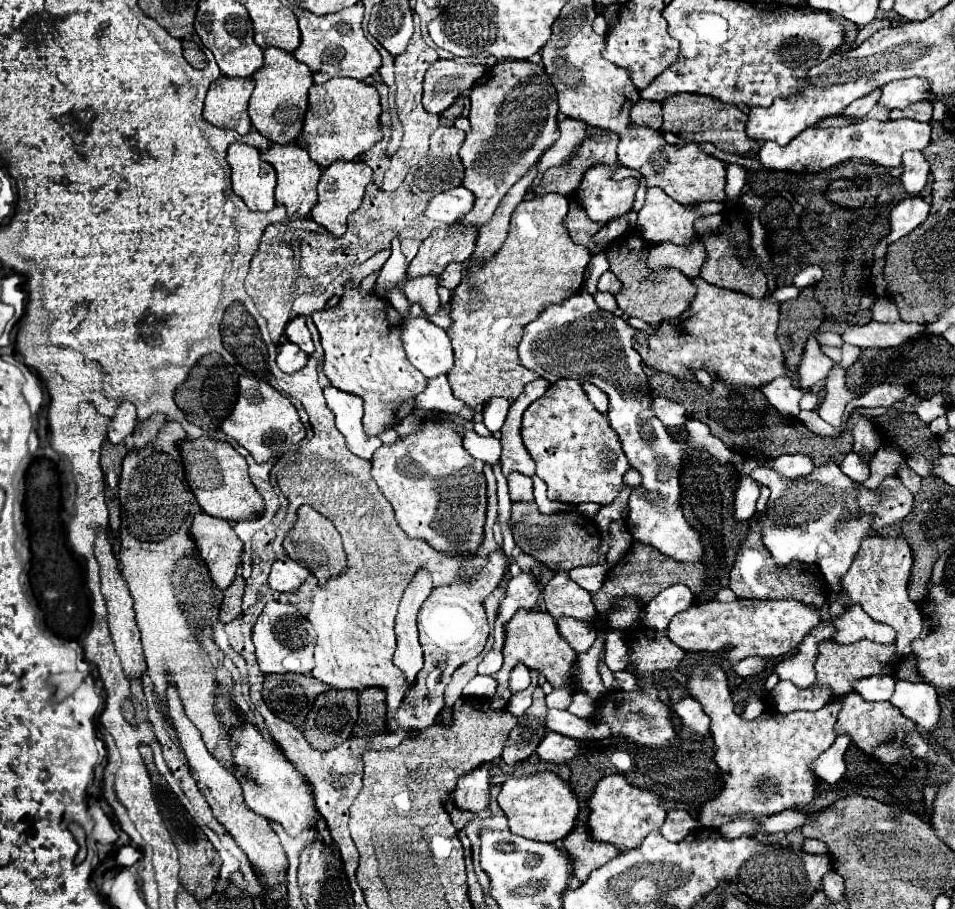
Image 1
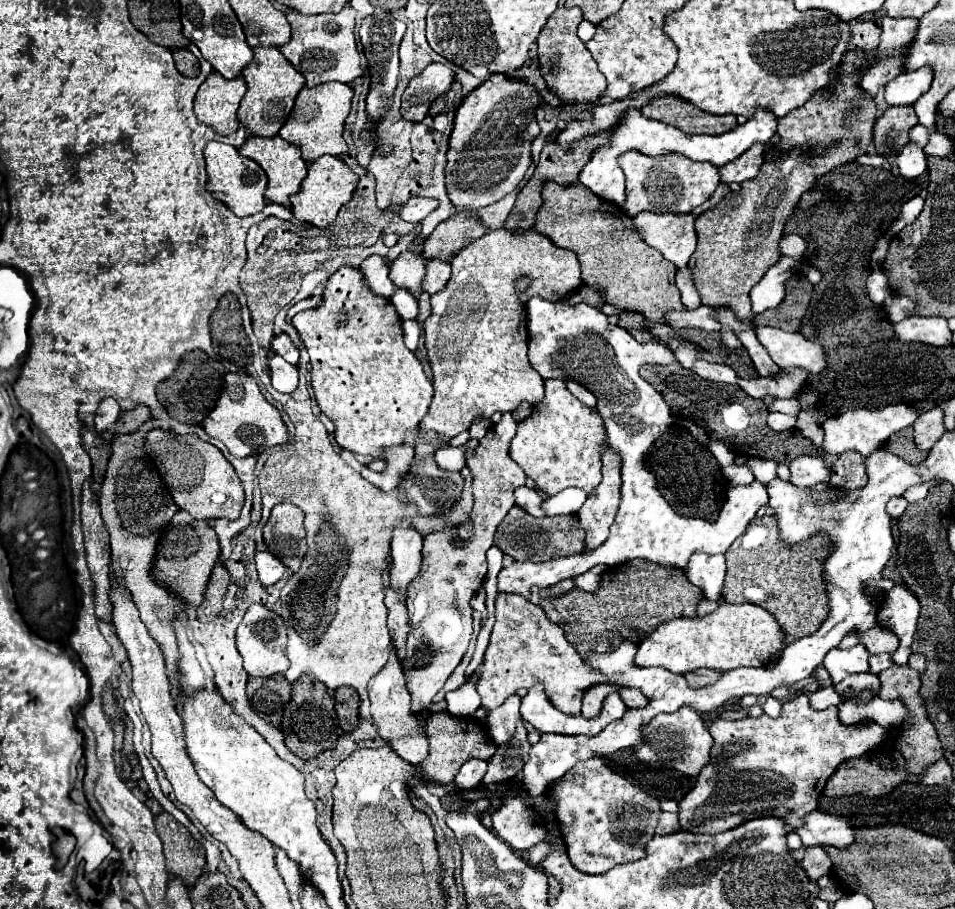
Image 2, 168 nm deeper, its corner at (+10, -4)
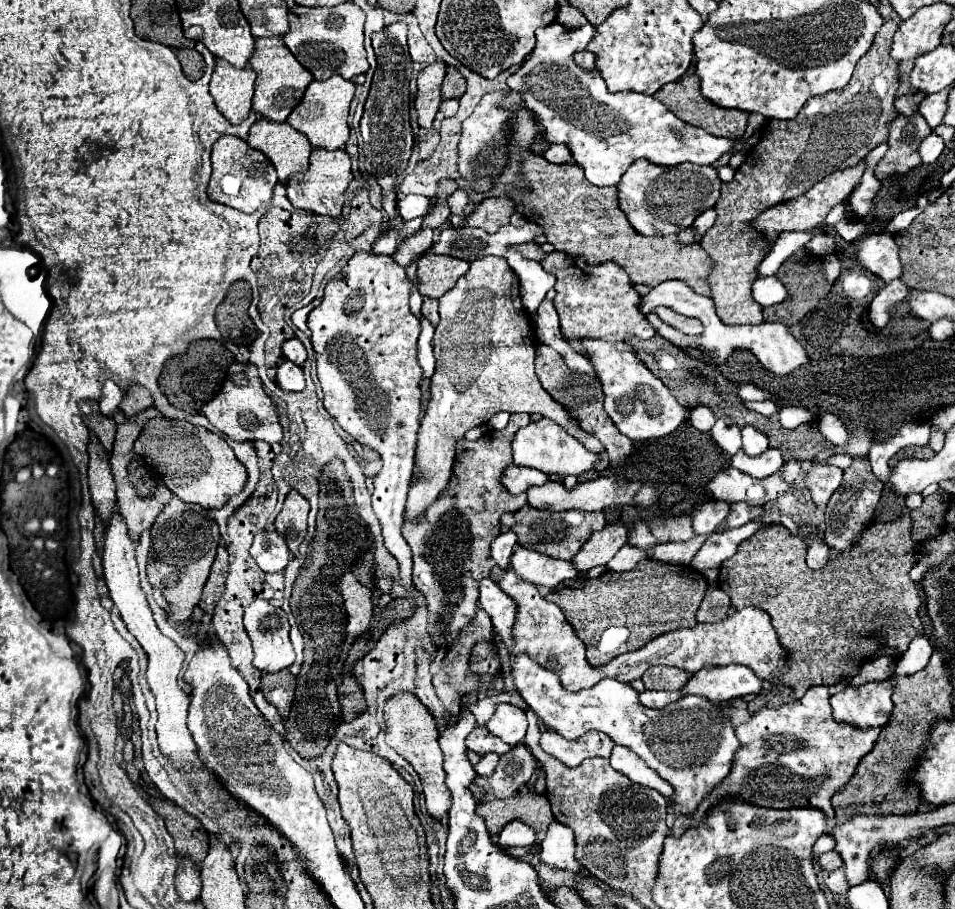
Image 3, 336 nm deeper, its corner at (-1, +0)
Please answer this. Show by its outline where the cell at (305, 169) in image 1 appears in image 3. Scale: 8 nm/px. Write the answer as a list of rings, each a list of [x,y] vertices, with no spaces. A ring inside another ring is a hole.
[[[266,117],[258,119],[250,127],[246,143],[262,151],[272,161],[280,183],[286,183],[290,173],[308,169],[308,157],[312,153],[312,145],[306,135],[290,127],[286,121],[278,123]]]

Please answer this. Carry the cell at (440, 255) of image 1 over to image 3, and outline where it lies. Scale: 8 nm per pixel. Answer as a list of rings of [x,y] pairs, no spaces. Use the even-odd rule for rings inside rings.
[[[490,197],[484,199],[472,215],[468,215],[466,223],[468,227],[480,227],[488,233],[496,233],[500,227],[510,223],[510,217],[514,213],[514,203],[508,197]]]

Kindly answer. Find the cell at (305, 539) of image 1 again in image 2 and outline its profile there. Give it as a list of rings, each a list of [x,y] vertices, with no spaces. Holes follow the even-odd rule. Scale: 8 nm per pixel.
[[[279,503],[273,507],[271,517],[263,527],[263,539],[269,553],[281,559],[281,563],[293,573],[297,573],[307,553],[303,511],[291,503]]]

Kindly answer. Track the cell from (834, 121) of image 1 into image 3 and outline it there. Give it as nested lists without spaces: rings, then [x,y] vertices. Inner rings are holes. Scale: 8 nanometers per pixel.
[[[890,19],[878,29],[870,51],[856,65],[856,71],[854,71],[848,87],[844,87],[842,91],[832,91],[828,95],[808,99],[796,119],[788,119],[788,121],[766,119],[764,129],[760,131],[758,145],[754,145],[750,151],[746,151],[746,157],[744,157],[746,161],[736,169],[734,179],[730,183],[722,183],[722,195],[714,207],[718,213],[718,219],[716,219],[714,227],[708,231],[708,235],[704,235],[700,245],[704,247],[704,251],[708,251],[708,255],[714,261],[714,269],[710,275],[712,299],[714,299],[718,317],[726,325],[760,325],[762,323],[762,307],[752,299],[750,287],[758,277],[756,267],[768,253],[770,243],[762,233],[758,233],[750,227],[750,219],[754,219],[756,215],[760,215],[762,211],[766,211],[768,207],[772,207],[776,203],[782,203],[782,201],[802,195],[828,173],[838,171],[838,169],[848,169],[848,167],[860,163],[860,159],[864,159],[876,145],[886,141],[888,127],[894,121],[894,117],[898,115],[898,111],[894,107],[894,99],[896,99],[896,91],[900,85],[900,65],[890,57],[892,37],[898,27],[900,27],[900,21]]]

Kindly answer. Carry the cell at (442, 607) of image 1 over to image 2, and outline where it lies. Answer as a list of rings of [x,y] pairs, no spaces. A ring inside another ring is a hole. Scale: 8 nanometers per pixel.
[[[511,411],[503,413],[501,421],[495,423],[487,431],[487,435],[479,441],[475,453],[467,457],[467,467],[471,469],[471,475],[473,475],[473,497],[475,497],[475,505],[471,511],[473,527],[453,527],[453,529],[445,529],[443,533],[431,533],[423,539],[421,575],[417,577],[417,583],[413,583],[413,587],[409,589],[409,595],[407,595],[409,635],[407,635],[407,647],[405,647],[405,651],[407,651],[405,677],[407,677],[407,687],[409,687],[409,693],[413,699],[413,713],[419,713],[433,703],[433,697],[445,685],[445,681],[449,679],[453,669],[461,663],[461,659],[467,651],[467,645],[471,639],[471,623],[473,623],[471,599],[475,593],[479,593],[483,589],[483,581],[485,581],[485,573],[487,573],[485,553],[493,545],[493,533],[495,533],[497,525],[507,515],[507,511],[515,505],[513,491],[517,487],[525,485],[525,481],[527,481],[521,467],[517,467],[517,463],[513,463],[513,459],[509,457],[509,445],[511,445],[511,439],[515,437],[515,429],[517,429],[517,423],[513,419],[513,413]]]

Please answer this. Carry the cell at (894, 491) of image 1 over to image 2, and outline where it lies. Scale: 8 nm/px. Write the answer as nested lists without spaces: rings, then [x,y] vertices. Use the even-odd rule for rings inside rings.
[[[893,497],[893,499],[889,499],[889,503],[887,503],[887,513],[889,513],[893,519],[899,519],[899,517],[905,513],[905,509],[907,509],[907,501],[905,501],[903,497]]]

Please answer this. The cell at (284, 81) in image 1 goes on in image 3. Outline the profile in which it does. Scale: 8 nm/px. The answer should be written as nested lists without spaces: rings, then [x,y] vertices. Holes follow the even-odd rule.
[[[268,37],[254,41],[254,53],[250,57],[250,67],[256,71],[256,91],[252,99],[252,109],[272,121],[286,121],[290,111],[300,103],[306,87],[314,79],[296,57],[288,51],[282,37]]]

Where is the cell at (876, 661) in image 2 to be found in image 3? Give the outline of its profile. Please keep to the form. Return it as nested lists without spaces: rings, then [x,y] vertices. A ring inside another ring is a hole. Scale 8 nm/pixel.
[[[880,657],[880,659],[874,659],[874,661],[868,661],[862,665],[860,673],[850,679],[850,685],[854,687],[860,687],[868,681],[882,681],[882,679],[888,679],[892,673],[894,673],[894,667],[896,663],[890,661],[888,657]]]

